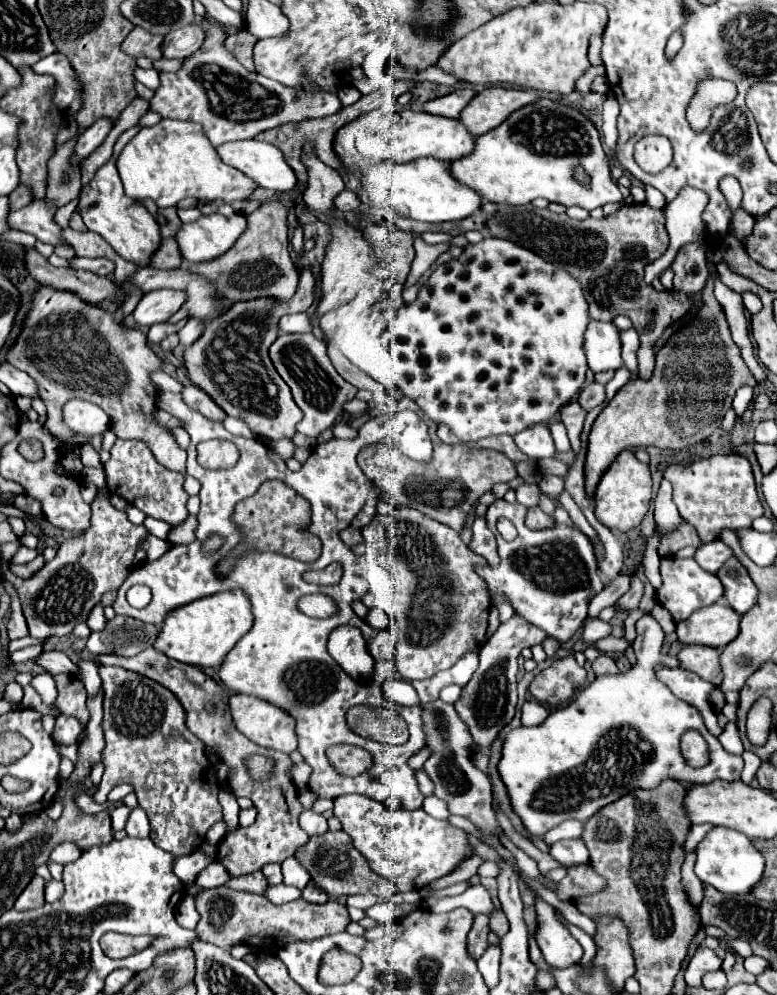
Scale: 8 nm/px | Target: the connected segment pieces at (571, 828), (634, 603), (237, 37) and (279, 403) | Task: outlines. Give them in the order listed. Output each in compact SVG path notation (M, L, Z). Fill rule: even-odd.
M566 820L556 828L548 830L548 834L544 834L542 840L546 844L554 844L556 840L562 840L562 838L580 838L580 836L582 836L582 824L576 820Z
M634 572L634 574L632 574L632 582L630 582L630 590L618 600L618 606L620 606L620 608L626 608L626 610L638 608L642 596L644 596L644 582L642 582L640 576Z
M240 30L240 32L236 32L236 34L230 34L230 36L224 40L224 46L226 46L226 50L230 50L230 52L236 56L236 60L238 60L244 68L248 68L250 72L254 72L254 70L256 70L256 66L254 66L254 62L252 62L254 42L256 42L256 38L254 38L248 30Z
M302 270L298 290L288 302L256 298L232 304L222 316L208 320L204 334L184 350L188 382L206 390L228 416L244 420L254 434L270 440L292 438L296 434L296 424L302 420L302 410L296 406L288 386L274 370L268 358L268 348L278 338L278 318L284 314L306 312L312 302L314 276L310 270Z

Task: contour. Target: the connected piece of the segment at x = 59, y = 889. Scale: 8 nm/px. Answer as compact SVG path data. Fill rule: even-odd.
M50 880L46 884L46 902L56 902L64 894L64 884L60 880Z

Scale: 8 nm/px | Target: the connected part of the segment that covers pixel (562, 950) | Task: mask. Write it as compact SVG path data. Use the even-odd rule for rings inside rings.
M538 900L536 902L536 932L534 932L536 944L546 958L548 964L562 968L572 966L580 962L582 958L582 946L576 942L576 938L558 922L554 908Z

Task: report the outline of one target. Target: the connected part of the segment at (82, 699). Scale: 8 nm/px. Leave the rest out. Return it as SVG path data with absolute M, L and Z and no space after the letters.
M56 674L53 676L56 688L58 688L58 708L62 714L78 718L82 726L86 728L86 722L90 718L87 708L87 693L82 682L75 675Z

